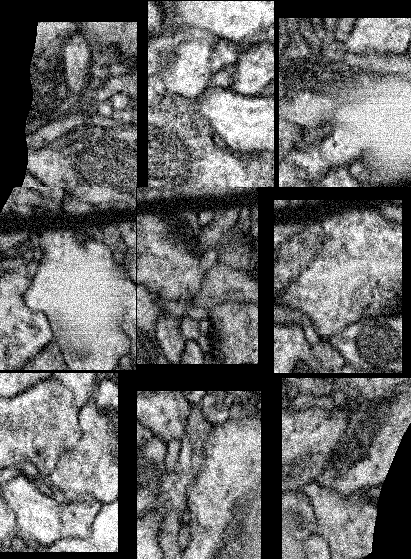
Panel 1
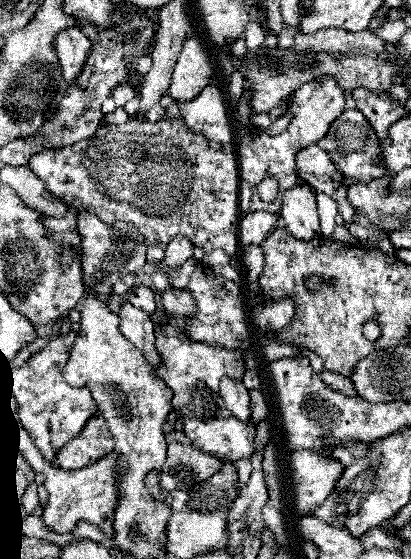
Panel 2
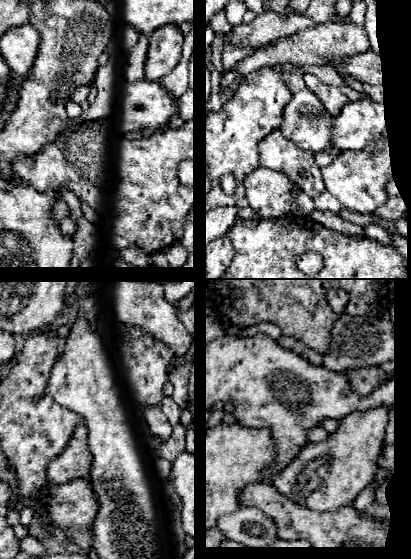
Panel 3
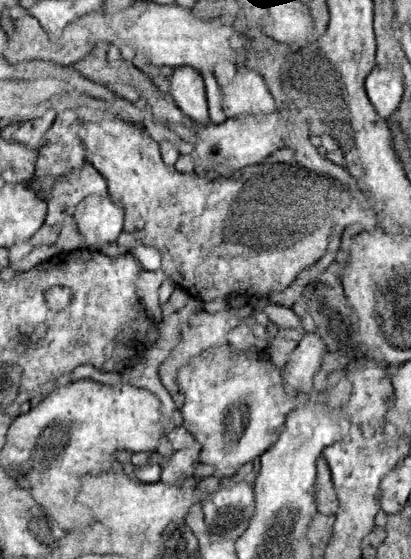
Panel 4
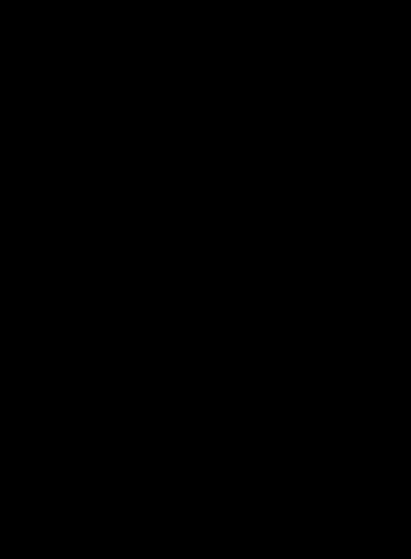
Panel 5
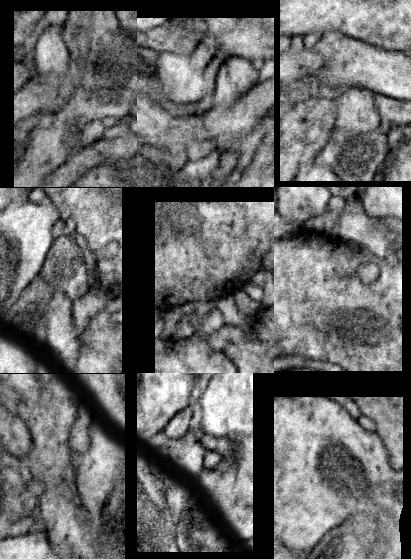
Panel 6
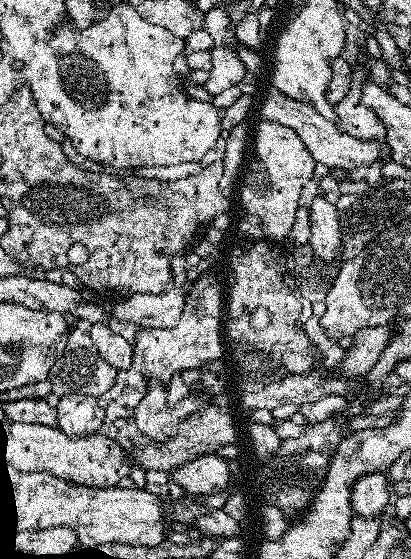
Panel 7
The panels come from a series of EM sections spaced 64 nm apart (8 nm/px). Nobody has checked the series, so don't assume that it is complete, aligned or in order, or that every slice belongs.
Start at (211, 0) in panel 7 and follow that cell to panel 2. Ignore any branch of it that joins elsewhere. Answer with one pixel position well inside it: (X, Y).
(247, 527)

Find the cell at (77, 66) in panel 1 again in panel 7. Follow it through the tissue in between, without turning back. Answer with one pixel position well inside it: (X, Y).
(369, 494)

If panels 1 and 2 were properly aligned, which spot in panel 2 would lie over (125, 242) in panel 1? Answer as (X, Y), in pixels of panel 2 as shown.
(162, 302)

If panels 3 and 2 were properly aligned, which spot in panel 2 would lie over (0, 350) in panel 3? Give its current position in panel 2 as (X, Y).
(19, 334)

